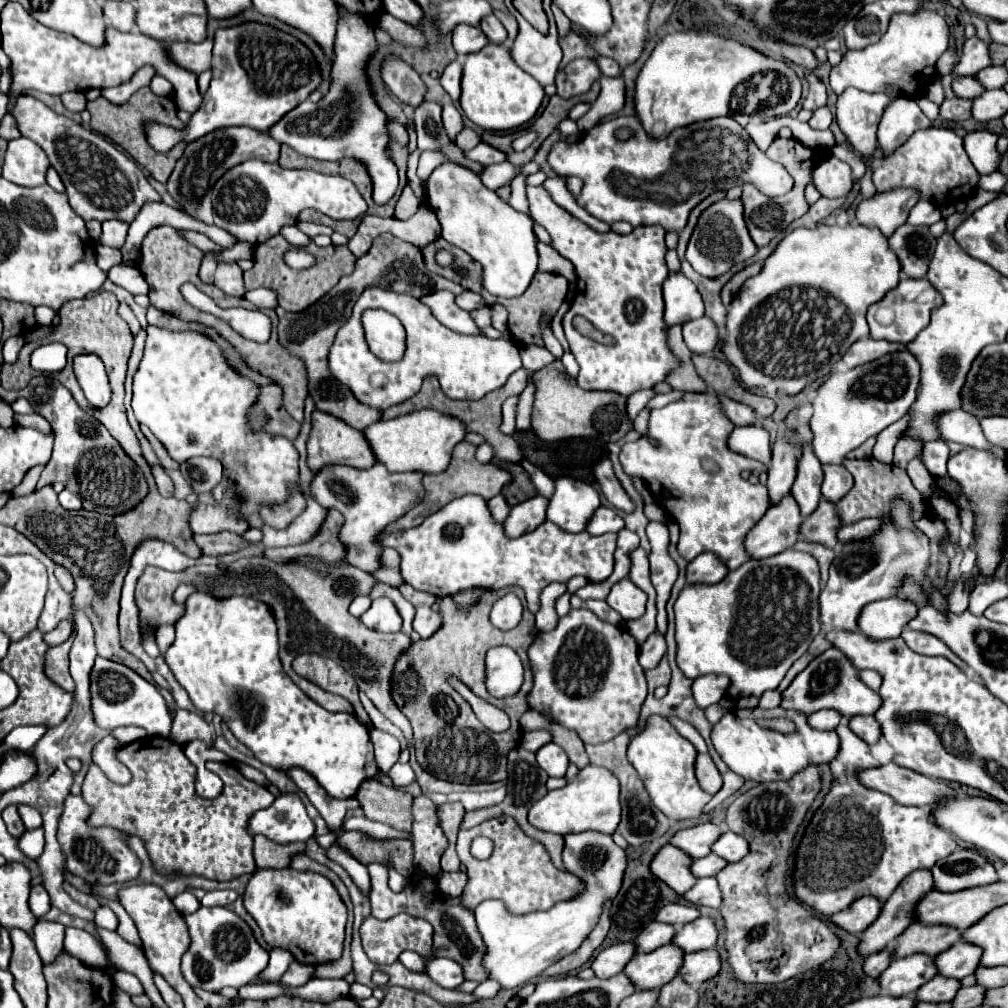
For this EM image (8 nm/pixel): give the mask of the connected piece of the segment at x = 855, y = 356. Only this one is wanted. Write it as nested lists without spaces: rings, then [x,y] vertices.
[[[865,338],[865,340],[855,342],[855,344],[847,350],[847,354],[845,354],[837,364],[834,364],[834,366],[836,368],[838,365],[844,369],[845,367],[855,368],[855,366],[867,364],[867,362],[871,362],[871,360],[877,360],[879,356],[885,356],[887,352],[901,352],[903,348],[907,348],[907,346],[905,346],[905,344],[899,344],[899,342]]]

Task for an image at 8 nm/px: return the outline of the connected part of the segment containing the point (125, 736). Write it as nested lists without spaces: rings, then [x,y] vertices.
[[[117,728],[113,732],[113,736],[121,742],[121,744],[129,744],[129,742],[135,742],[135,740],[141,740],[145,738],[145,730],[143,728]]]

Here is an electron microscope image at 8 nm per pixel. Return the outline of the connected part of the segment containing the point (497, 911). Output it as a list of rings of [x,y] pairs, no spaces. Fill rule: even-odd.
[[[581,832],[565,836],[563,864],[571,874],[587,882],[583,894],[571,902],[559,902],[545,912],[513,914],[507,912],[507,906],[499,900],[485,900],[473,912],[487,948],[483,956],[483,970],[487,972],[489,980],[501,984],[501,990],[523,986],[565,954],[571,954],[581,946],[581,942],[597,924],[603,902],[607,898],[615,898],[619,892],[627,860],[625,850],[621,850],[611,836],[603,836],[599,832]],[[587,858],[591,860],[587,862]]]

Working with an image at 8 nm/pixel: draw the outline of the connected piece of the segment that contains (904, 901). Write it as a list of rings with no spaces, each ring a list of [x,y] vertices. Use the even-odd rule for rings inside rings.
[[[929,870],[911,872],[911,874],[897,886],[897,890],[889,896],[889,900],[885,902],[879,918],[877,918],[865,932],[861,932],[861,940],[859,940],[859,944],[857,944],[857,954],[865,958],[865,956],[871,956],[873,952],[881,952],[885,946],[893,944],[895,938],[897,938],[909,924],[915,922],[913,908],[915,908],[915,904],[923,898],[923,894],[927,894],[929,890],[933,890],[931,872],[929,872]]]

